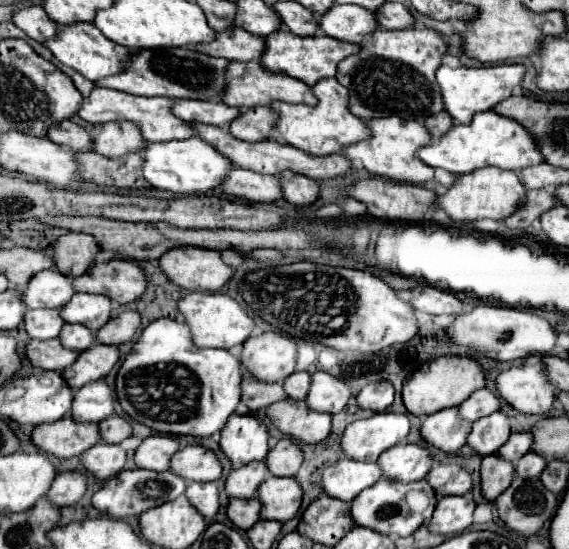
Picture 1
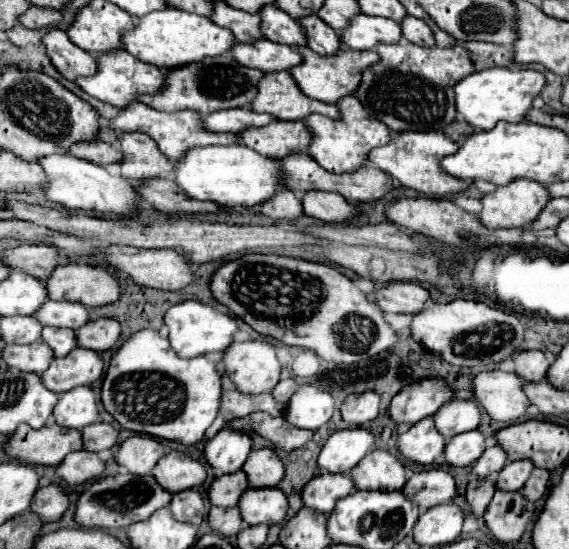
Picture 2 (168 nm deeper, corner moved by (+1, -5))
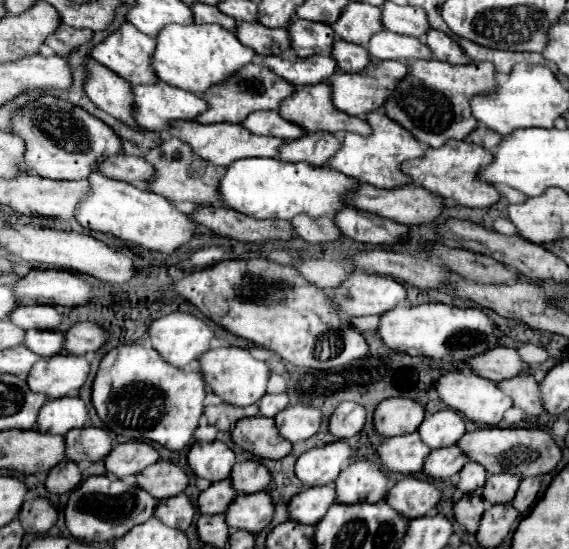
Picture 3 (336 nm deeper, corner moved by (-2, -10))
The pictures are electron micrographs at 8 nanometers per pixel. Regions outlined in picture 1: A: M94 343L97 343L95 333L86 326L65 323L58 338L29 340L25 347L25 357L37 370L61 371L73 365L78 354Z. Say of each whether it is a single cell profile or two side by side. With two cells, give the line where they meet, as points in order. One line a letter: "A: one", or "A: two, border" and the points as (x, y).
A: two, border (58, 338), (65, 346), (74, 349), (78, 353)

